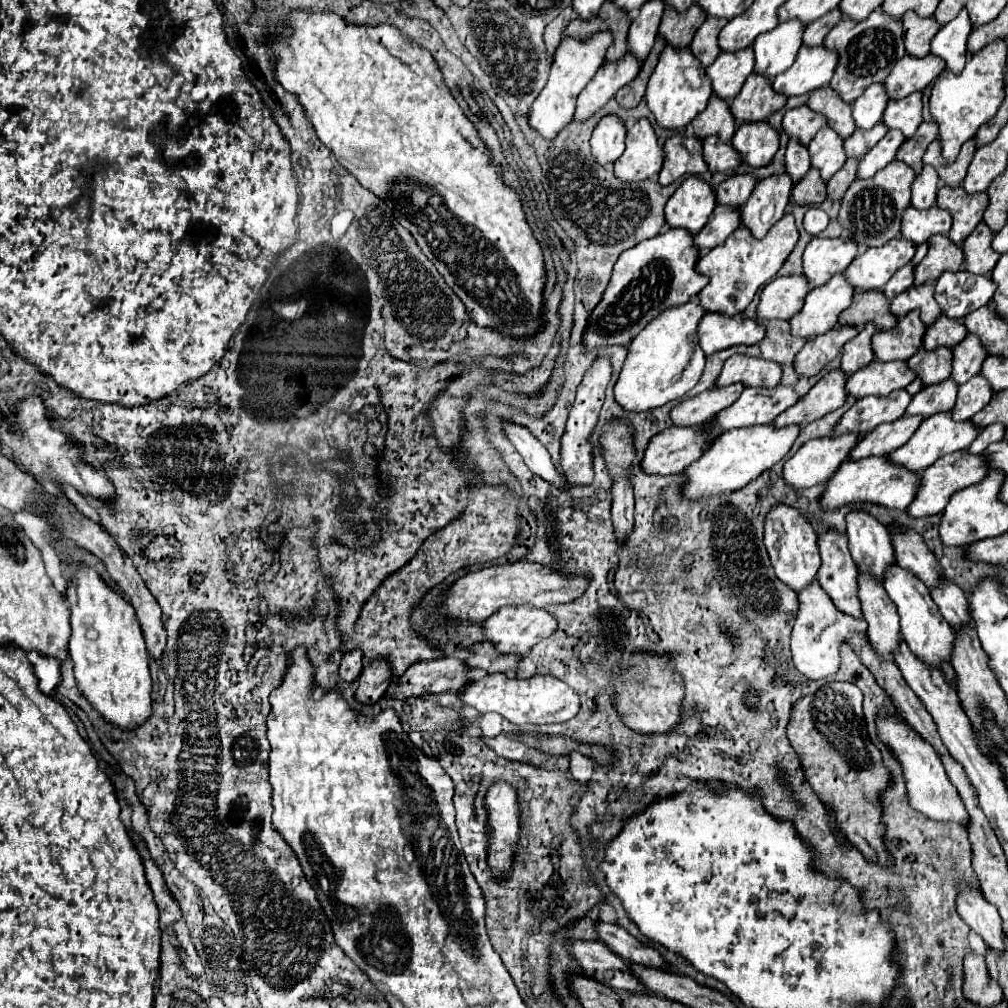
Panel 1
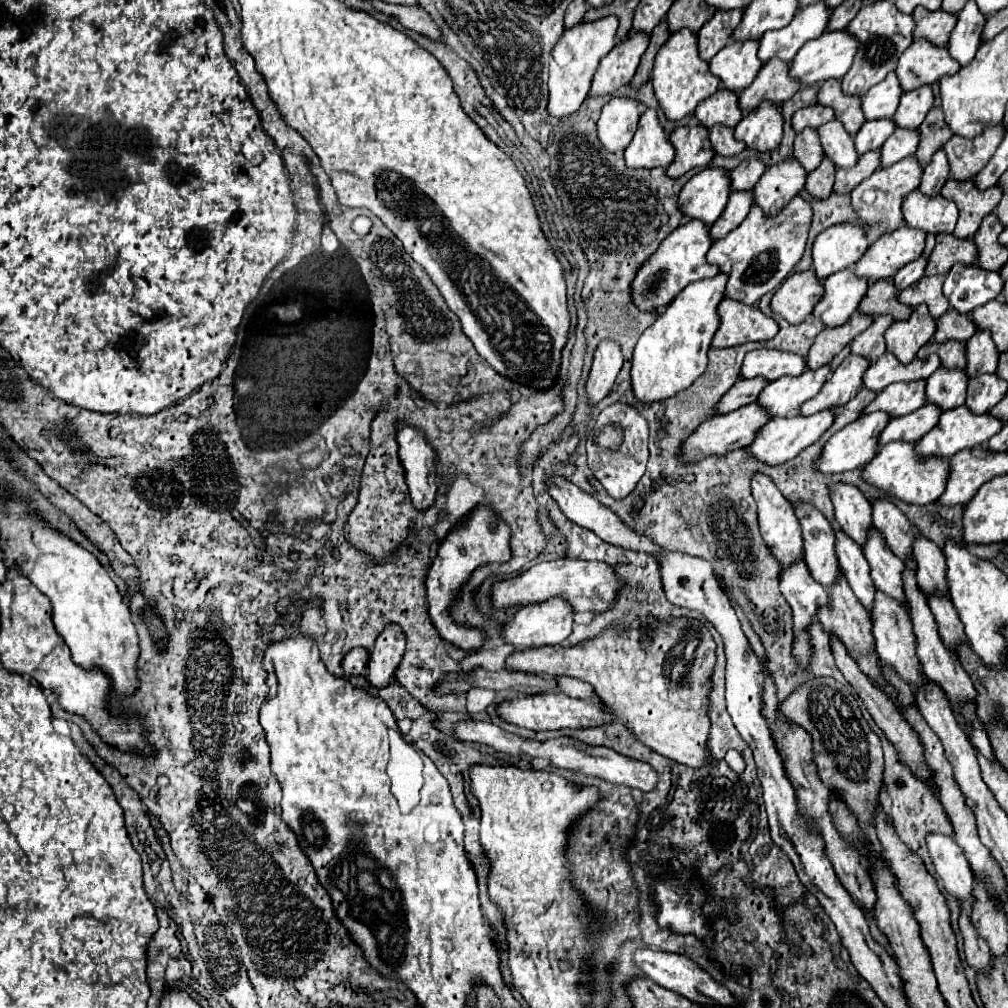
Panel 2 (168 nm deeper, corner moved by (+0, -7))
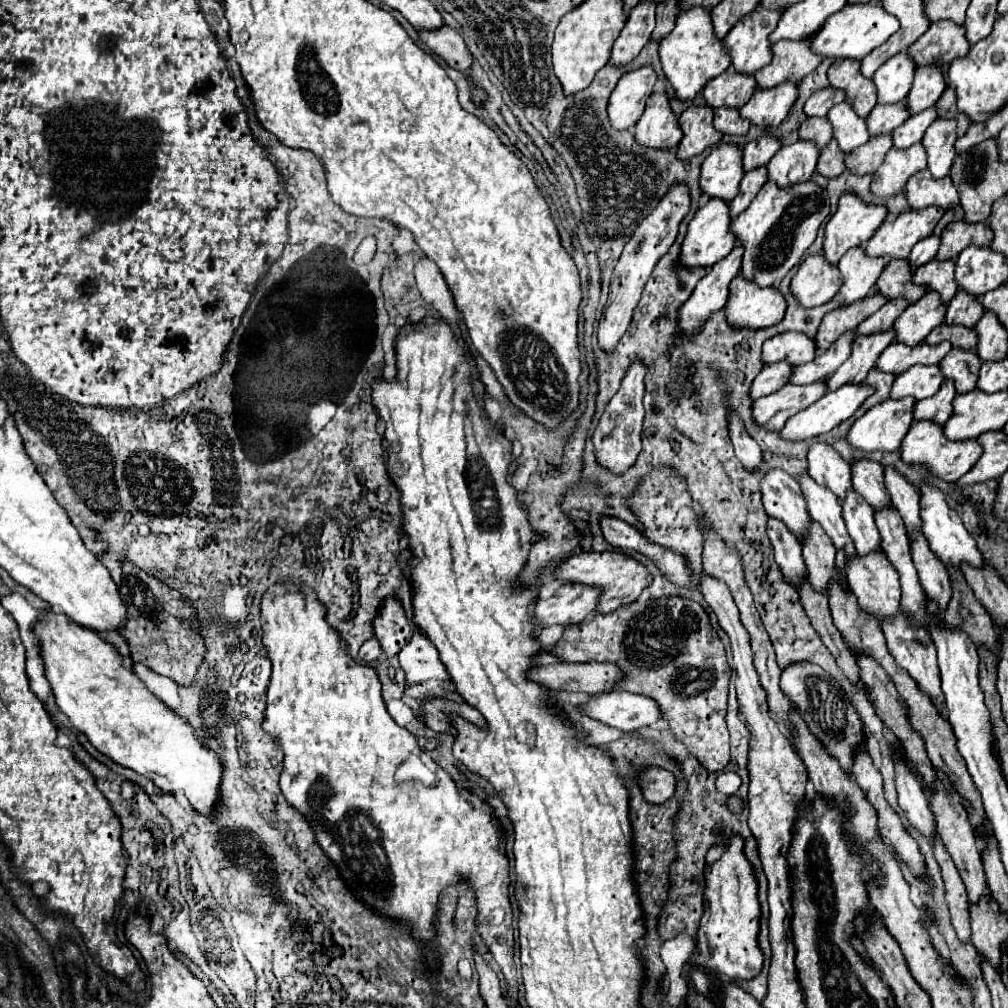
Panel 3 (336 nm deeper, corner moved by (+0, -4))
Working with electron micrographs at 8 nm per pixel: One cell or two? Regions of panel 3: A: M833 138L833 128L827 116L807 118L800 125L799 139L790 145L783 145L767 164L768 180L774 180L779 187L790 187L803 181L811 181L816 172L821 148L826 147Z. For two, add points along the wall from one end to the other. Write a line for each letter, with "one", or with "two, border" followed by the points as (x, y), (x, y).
A: two, border (799, 138), (811, 140), (820, 150)

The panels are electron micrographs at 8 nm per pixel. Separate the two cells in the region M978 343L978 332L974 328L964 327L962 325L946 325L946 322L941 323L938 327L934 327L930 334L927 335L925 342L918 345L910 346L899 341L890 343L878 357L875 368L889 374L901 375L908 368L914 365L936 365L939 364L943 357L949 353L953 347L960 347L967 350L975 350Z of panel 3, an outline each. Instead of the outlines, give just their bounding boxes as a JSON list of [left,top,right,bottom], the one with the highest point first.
[[925,322,978,350],[875,340,952,375]]

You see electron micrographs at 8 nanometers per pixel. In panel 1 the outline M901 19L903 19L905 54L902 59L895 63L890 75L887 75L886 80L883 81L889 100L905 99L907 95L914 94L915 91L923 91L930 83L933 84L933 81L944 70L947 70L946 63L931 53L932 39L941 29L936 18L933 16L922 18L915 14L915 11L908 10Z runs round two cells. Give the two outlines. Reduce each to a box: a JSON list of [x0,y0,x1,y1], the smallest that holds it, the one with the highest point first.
[[903,10,941,57],[883,52,947,100]]

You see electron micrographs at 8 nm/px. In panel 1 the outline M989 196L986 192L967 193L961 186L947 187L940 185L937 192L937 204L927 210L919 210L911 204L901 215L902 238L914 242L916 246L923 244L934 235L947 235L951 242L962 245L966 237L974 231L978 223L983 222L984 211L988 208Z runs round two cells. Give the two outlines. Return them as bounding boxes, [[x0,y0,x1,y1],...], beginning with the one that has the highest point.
[[936,185,989,245],[900,204,952,246]]

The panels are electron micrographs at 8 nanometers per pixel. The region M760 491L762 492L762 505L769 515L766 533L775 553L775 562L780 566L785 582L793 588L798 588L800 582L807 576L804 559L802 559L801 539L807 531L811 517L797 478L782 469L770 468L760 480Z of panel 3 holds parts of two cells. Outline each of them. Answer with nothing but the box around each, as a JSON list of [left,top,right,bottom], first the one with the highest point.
[[760,468,811,539],[766,516,807,588]]

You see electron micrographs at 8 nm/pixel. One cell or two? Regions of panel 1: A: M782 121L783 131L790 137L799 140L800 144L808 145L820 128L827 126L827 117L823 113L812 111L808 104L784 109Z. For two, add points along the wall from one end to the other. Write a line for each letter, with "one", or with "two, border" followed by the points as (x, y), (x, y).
A: one

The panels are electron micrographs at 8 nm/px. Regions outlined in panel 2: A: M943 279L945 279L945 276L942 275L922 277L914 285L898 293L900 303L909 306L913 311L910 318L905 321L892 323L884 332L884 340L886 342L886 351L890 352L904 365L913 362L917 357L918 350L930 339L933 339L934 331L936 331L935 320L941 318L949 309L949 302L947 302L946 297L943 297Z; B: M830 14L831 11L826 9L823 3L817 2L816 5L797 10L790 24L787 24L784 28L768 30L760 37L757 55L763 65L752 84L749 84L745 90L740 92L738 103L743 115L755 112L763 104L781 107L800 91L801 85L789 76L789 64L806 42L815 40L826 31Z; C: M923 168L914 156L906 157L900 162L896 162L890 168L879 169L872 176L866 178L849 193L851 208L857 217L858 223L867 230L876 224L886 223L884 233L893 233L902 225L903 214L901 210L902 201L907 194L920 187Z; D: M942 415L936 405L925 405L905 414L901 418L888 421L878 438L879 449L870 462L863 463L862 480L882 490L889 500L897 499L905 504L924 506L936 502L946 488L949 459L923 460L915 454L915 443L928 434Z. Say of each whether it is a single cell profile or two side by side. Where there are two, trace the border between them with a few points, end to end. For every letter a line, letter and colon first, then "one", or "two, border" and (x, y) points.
A: two, border (913, 309), (917, 305), (923, 304), (934, 320)
B: two, border (763, 64), (773, 58), (778, 58), (788, 64)
C: one
D: two, border (914, 443), (896, 440), (879, 447)

